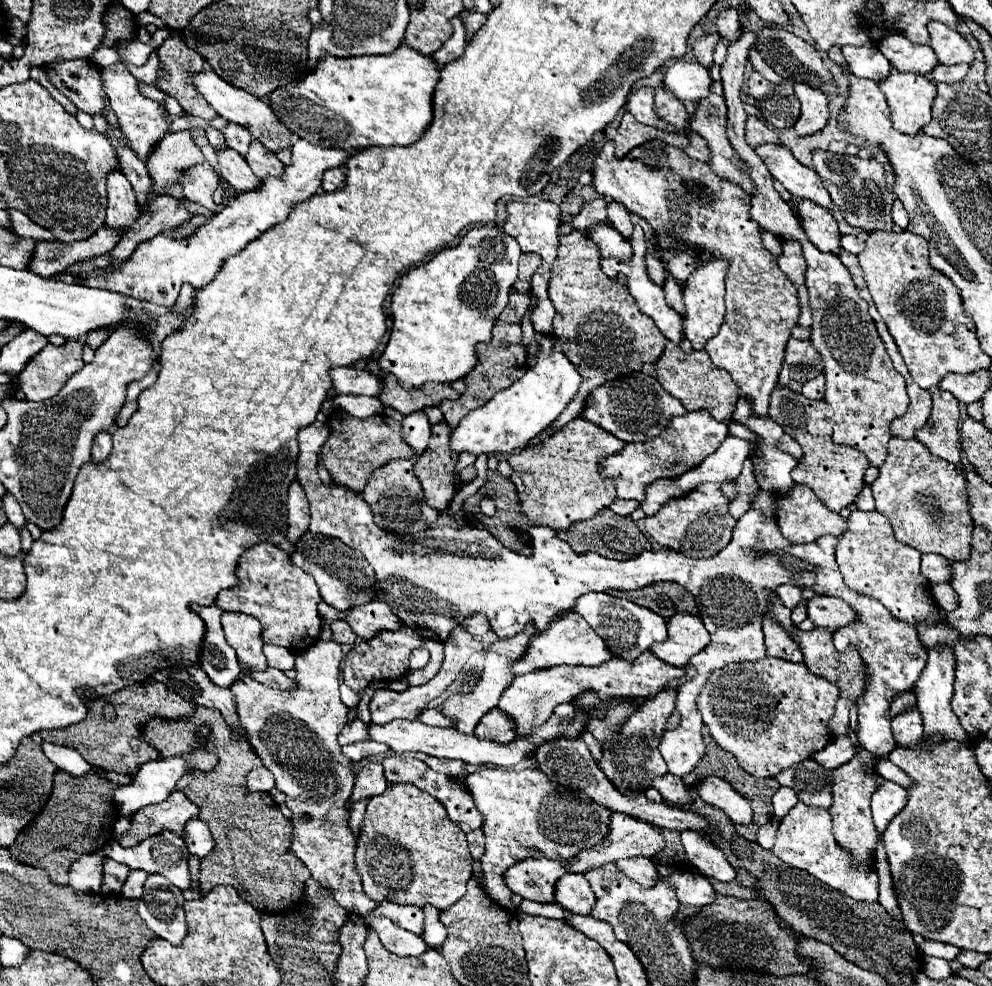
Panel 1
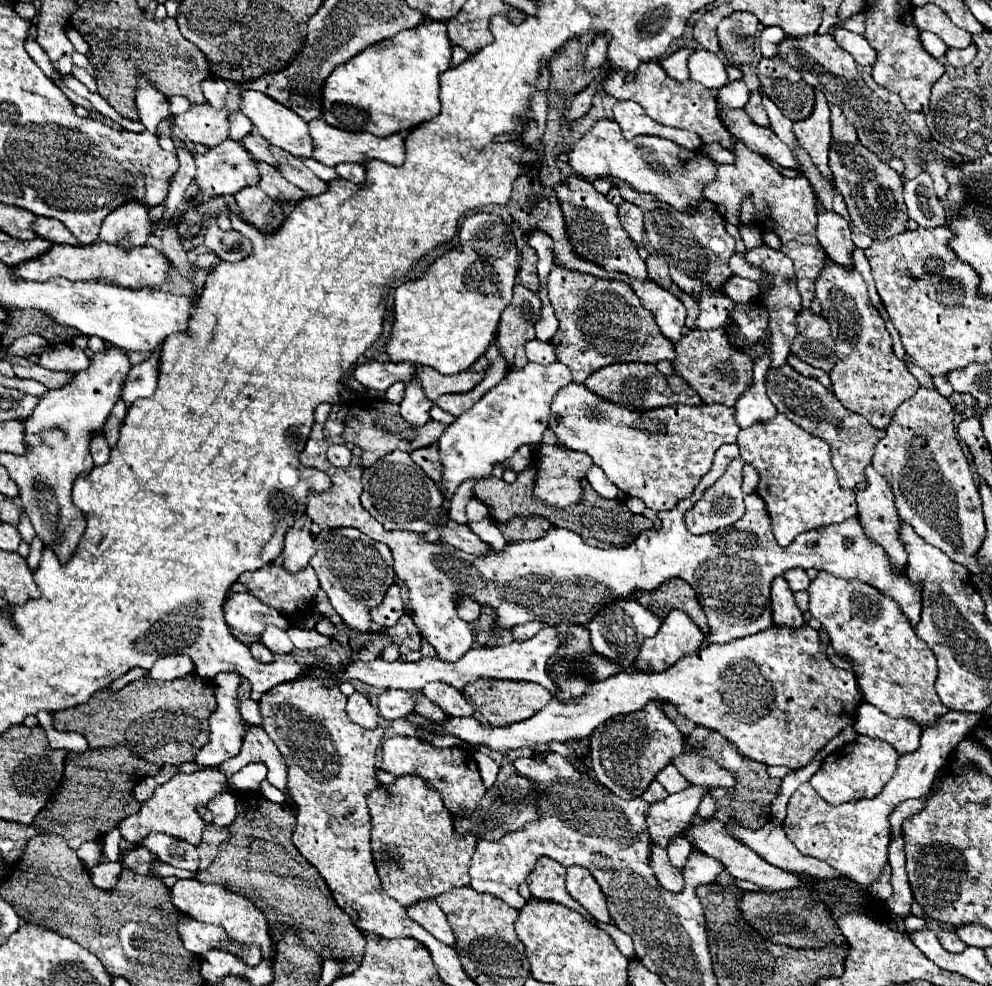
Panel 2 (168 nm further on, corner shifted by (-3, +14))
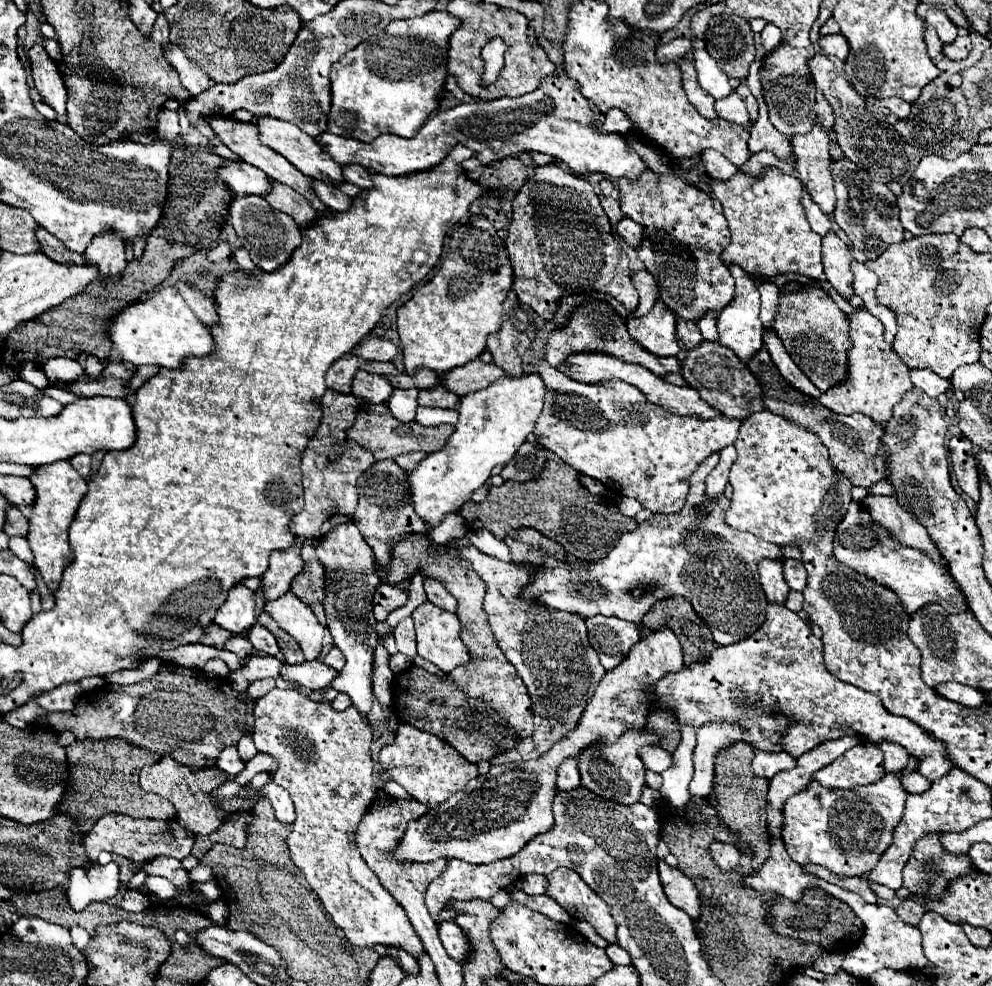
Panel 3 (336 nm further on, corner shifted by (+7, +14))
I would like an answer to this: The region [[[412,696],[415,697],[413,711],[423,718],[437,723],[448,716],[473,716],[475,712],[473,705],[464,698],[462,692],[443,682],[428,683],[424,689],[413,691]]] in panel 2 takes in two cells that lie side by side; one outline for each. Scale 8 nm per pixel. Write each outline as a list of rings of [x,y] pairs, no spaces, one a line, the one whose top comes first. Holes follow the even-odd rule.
[[[443,682],[428,683],[423,689],[431,702],[435,702],[446,716],[473,716],[475,710],[472,704],[464,698],[462,692]]]
[[[423,689],[413,691],[412,696],[415,697],[413,711],[416,712],[416,714],[437,723],[447,717],[435,702],[431,702],[431,700],[424,695]]]

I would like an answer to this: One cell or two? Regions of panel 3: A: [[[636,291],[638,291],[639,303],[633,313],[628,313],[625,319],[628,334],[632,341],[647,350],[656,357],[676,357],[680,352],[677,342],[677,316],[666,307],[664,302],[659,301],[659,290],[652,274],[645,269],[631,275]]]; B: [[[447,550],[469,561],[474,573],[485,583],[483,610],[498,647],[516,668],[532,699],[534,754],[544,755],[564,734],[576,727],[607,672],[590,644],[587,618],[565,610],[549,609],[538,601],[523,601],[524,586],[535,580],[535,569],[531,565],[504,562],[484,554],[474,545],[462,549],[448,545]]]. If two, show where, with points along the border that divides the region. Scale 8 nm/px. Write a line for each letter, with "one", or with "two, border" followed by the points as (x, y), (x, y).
A: two, border (658, 301), (651, 307), (648, 313), (637, 317), (632, 314)
B: one

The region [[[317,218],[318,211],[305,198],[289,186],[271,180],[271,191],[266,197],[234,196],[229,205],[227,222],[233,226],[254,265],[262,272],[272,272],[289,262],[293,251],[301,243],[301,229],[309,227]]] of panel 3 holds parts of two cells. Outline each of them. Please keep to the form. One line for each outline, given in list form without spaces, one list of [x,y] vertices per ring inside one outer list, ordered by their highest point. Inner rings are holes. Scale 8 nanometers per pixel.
[[[271,180],[271,191],[265,197],[266,201],[275,210],[281,210],[294,218],[296,224],[305,229],[318,218],[318,211],[314,210],[311,203],[308,203],[300,194],[291,190],[289,186]]]
[[[234,196],[229,205],[227,222],[233,226],[242,242],[241,246],[247,250],[254,265],[262,272],[278,270],[280,265],[288,263],[293,251],[301,243],[301,227],[296,224],[294,218],[272,208],[263,196]]]

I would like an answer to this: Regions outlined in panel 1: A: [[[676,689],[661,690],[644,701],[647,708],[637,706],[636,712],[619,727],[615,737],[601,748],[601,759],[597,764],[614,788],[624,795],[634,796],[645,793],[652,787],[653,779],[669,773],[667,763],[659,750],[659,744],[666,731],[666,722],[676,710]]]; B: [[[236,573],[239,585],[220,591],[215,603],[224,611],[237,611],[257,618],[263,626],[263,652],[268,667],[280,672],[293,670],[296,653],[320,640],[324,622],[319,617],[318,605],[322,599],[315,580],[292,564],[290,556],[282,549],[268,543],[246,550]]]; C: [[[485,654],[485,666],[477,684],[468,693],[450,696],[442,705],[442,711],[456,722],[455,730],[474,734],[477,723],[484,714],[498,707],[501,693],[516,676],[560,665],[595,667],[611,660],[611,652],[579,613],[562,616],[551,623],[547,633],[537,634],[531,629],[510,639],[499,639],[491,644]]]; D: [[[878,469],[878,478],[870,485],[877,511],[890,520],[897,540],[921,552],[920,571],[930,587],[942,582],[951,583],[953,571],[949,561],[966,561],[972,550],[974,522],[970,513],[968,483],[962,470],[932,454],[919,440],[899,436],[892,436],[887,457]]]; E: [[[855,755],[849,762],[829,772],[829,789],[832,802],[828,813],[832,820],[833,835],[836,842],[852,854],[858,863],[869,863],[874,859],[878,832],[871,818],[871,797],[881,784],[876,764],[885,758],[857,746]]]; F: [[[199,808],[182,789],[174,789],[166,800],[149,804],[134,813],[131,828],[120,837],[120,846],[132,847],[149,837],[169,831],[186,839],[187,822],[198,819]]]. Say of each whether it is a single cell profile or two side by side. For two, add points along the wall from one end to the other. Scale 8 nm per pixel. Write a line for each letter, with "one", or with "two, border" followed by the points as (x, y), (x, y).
A: one
B: two, border (264, 643), (281, 645), (295, 653)
C: two, border (534, 634), (528, 641), (522, 654), (511, 665), (510, 671), (514, 676)
D: two, border (921, 555), (923, 553), (939, 553), (948, 561)
E: one
F: one

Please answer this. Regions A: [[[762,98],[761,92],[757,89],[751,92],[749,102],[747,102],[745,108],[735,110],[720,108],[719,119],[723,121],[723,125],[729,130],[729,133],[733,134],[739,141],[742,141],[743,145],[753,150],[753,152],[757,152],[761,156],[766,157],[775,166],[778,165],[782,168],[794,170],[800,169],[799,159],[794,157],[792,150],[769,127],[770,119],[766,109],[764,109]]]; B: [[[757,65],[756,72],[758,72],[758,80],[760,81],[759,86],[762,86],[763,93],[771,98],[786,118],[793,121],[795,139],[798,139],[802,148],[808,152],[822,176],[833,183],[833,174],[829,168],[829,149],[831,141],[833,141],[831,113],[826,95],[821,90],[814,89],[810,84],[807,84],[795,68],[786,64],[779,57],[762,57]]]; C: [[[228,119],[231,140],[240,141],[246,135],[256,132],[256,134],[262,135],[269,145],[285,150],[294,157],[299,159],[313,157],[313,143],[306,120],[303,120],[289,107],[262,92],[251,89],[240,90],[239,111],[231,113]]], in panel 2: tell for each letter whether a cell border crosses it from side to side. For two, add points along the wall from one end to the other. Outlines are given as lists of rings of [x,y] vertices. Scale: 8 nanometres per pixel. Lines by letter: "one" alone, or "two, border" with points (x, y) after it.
A: two, border (743, 108), (745, 113), (755, 123), (768, 127)
B: two, border (815, 89), (813, 92), (814, 103), (810, 112), (805, 117), (793, 121)
C: two, border (238, 112), (242, 113), (249, 120), (255, 131)

